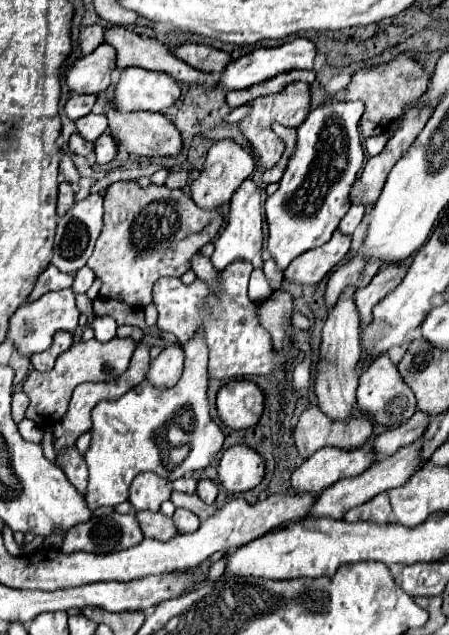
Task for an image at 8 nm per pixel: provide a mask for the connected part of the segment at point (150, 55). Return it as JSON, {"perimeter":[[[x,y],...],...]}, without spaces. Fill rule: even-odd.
{"perimeter":[[[107,27],[105,29],[105,41],[109,45],[115,47],[117,51],[117,67],[119,69],[125,69],[125,67],[143,67],[143,69],[149,69],[149,71],[163,71],[167,75],[171,75],[175,81],[181,81],[181,83],[187,83],[187,85],[201,85],[201,87],[207,87],[207,89],[213,89],[217,87],[219,83],[217,81],[209,81],[207,79],[207,73],[203,71],[197,71],[193,67],[189,67],[187,63],[183,63],[181,59],[177,59],[169,47],[165,47],[159,39],[151,39],[151,37],[141,37],[125,27]]]}

